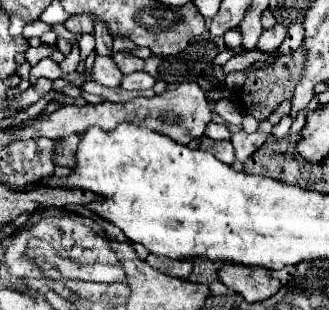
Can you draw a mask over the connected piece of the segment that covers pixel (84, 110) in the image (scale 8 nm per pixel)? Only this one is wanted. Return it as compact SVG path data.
M182 83L172 91L164 91L154 95L152 99L134 99L128 103L98 103L98 105L64 105L50 117L38 119L30 127L20 127L16 131L16 139L32 139L32 137L48 137L48 139L62 139L66 135L80 135L88 127L102 127L106 131L116 129L120 123L134 123L138 127L152 129L156 133L164 133L166 137L174 139L176 143L190 143L194 137L202 137L208 123L212 121L210 103L200 89L198 83Z

